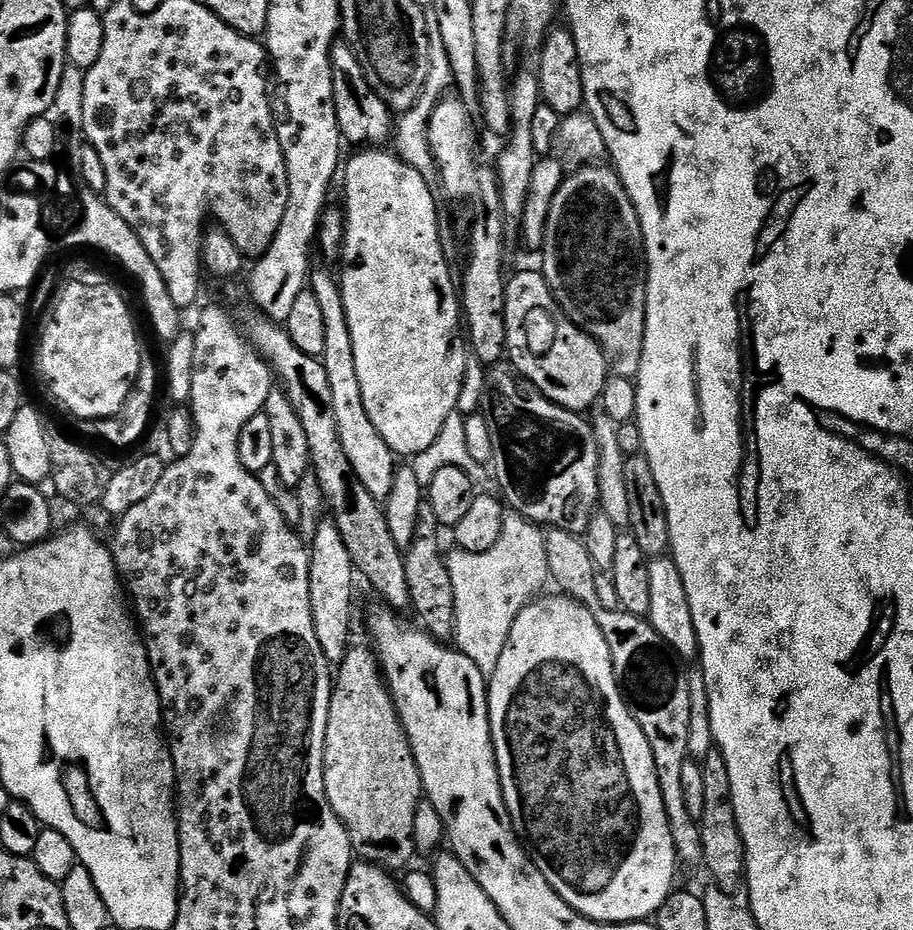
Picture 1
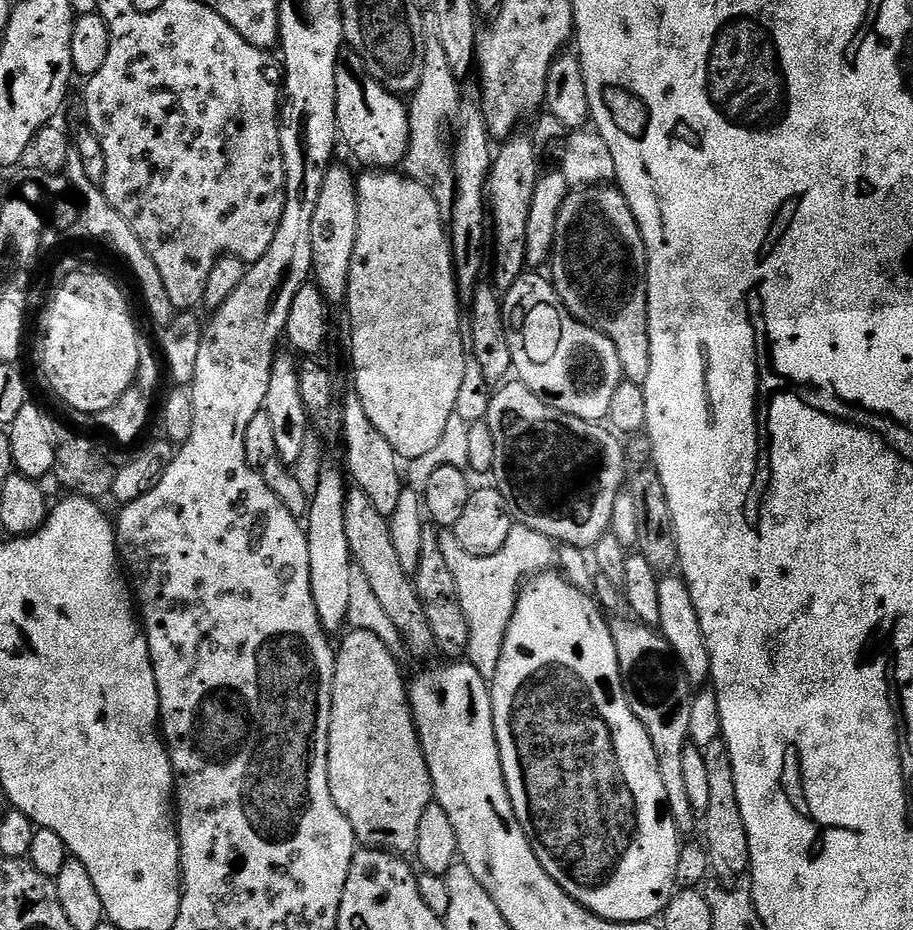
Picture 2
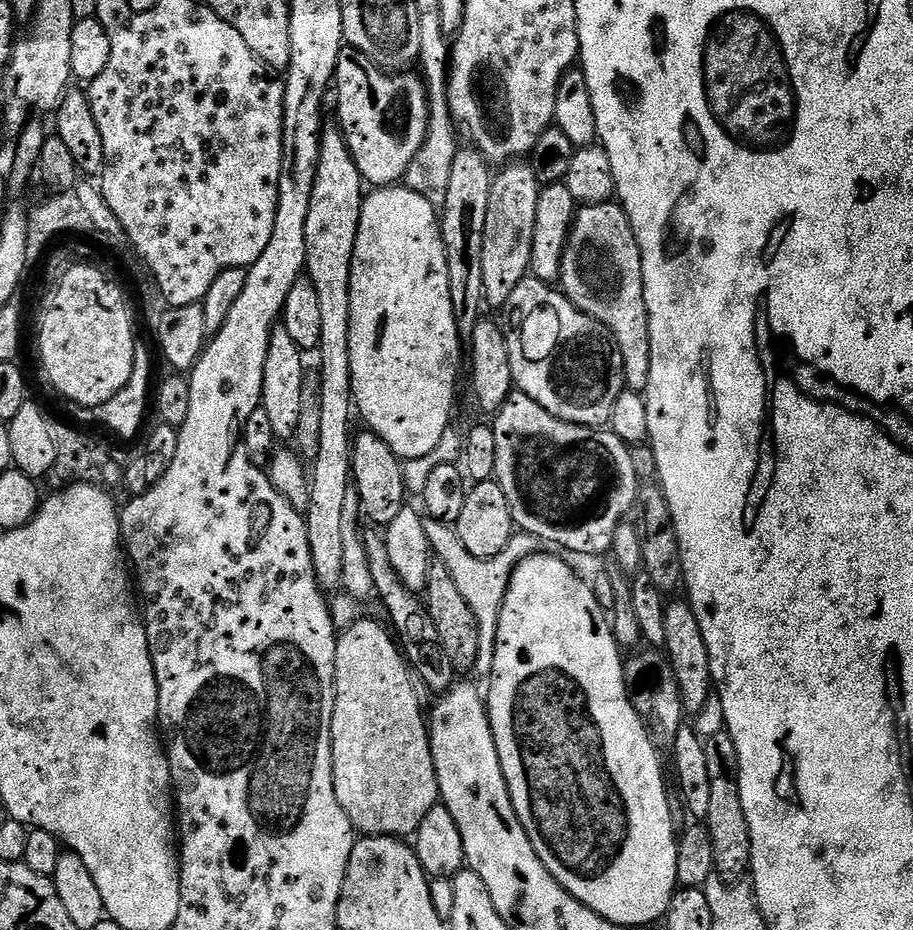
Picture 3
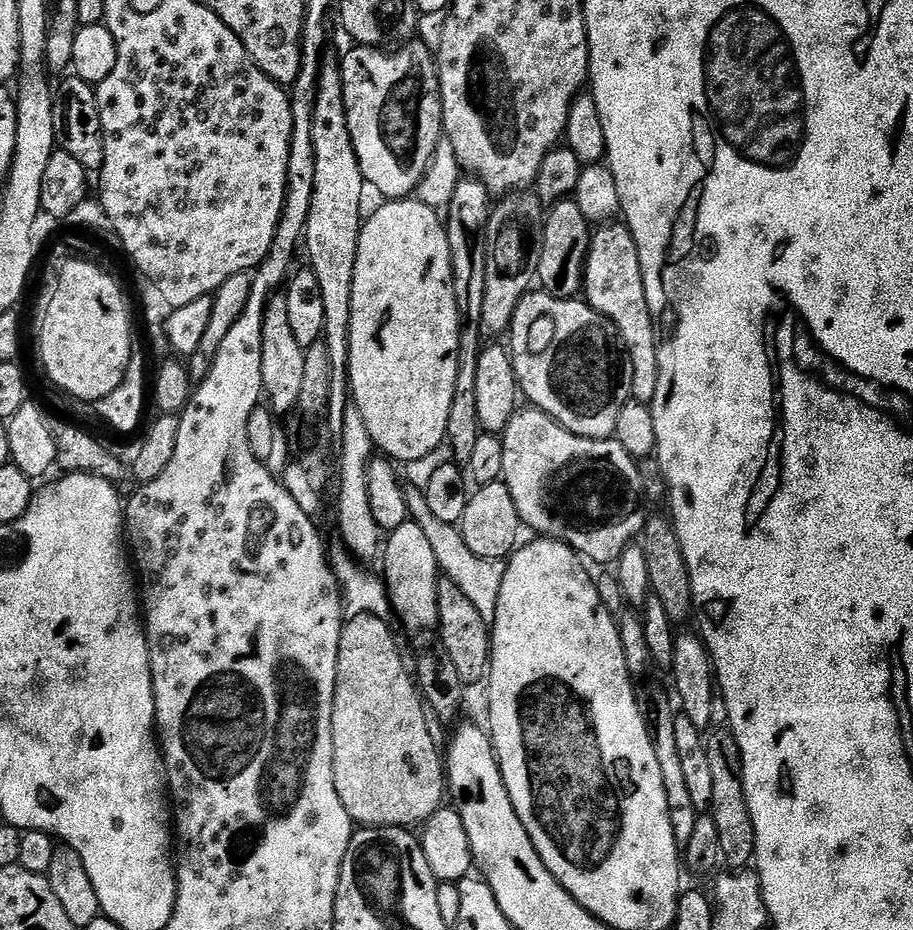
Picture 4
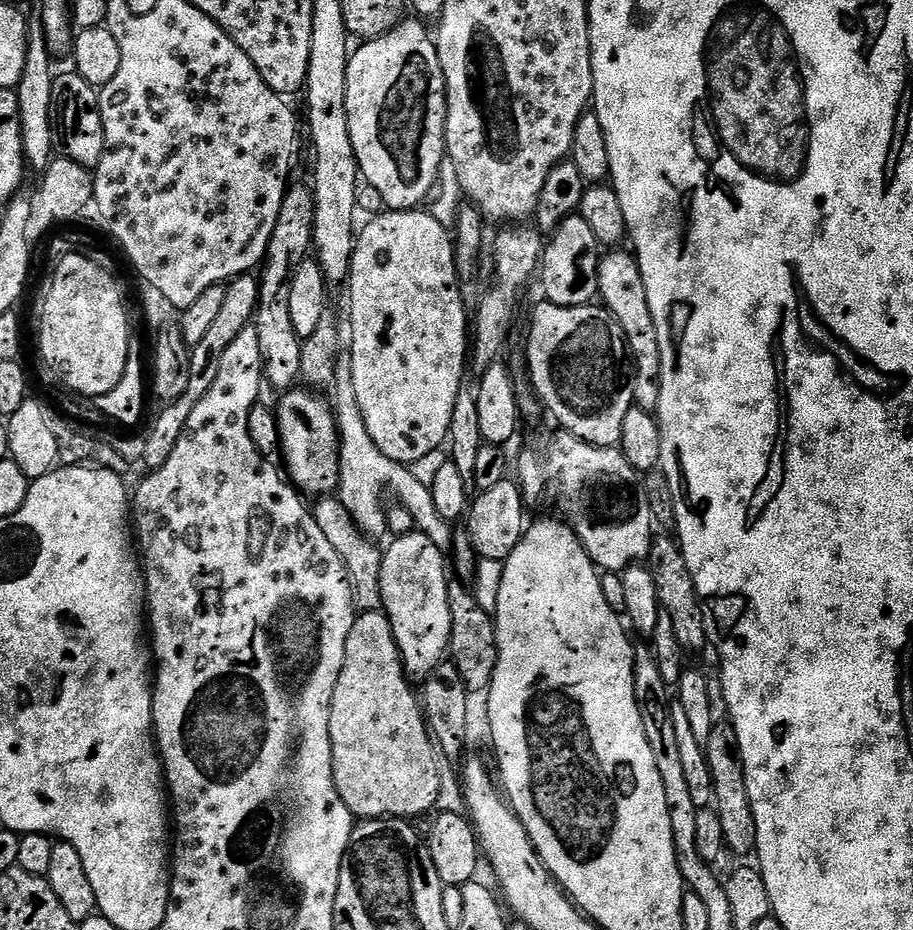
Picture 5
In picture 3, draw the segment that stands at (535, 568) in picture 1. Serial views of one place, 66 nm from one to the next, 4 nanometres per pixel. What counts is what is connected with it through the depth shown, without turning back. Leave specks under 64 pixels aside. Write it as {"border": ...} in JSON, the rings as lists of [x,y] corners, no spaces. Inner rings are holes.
{"border":[[[425,517],[424,527],[426,529],[427,540],[431,542],[433,555],[441,564],[445,564],[450,570],[450,578],[454,578],[458,590],[462,593],[462,598],[466,598],[466,603],[470,605],[470,610],[474,610],[474,618],[478,618],[478,662],[475,671],[481,672],[484,678],[491,677],[494,666],[494,654],[496,653],[496,635],[498,634],[498,618],[502,614],[502,602],[506,598],[508,583],[515,570],[527,556],[534,556],[541,551],[541,541],[535,536],[528,535],[527,532],[517,531],[506,542],[506,550],[489,560],[479,560],[474,558],[466,550],[466,546],[461,545],[455,529],[448,524],[440,523],[436,519]]]}

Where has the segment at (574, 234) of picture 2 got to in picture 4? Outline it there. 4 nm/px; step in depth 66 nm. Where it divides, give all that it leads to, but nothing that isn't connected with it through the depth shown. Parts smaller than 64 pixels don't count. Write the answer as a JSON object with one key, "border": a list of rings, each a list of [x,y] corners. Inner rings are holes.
{"border":[[[605,222],[591,233],[588,256],[584,259],[583,299],[602,314],[620,333],[627,359],[630,361],[632,399],[651,405],[658,390],[657,317],[650,310],[646,286],[642,282],[642,262],[632,232],[623,222]]]}

